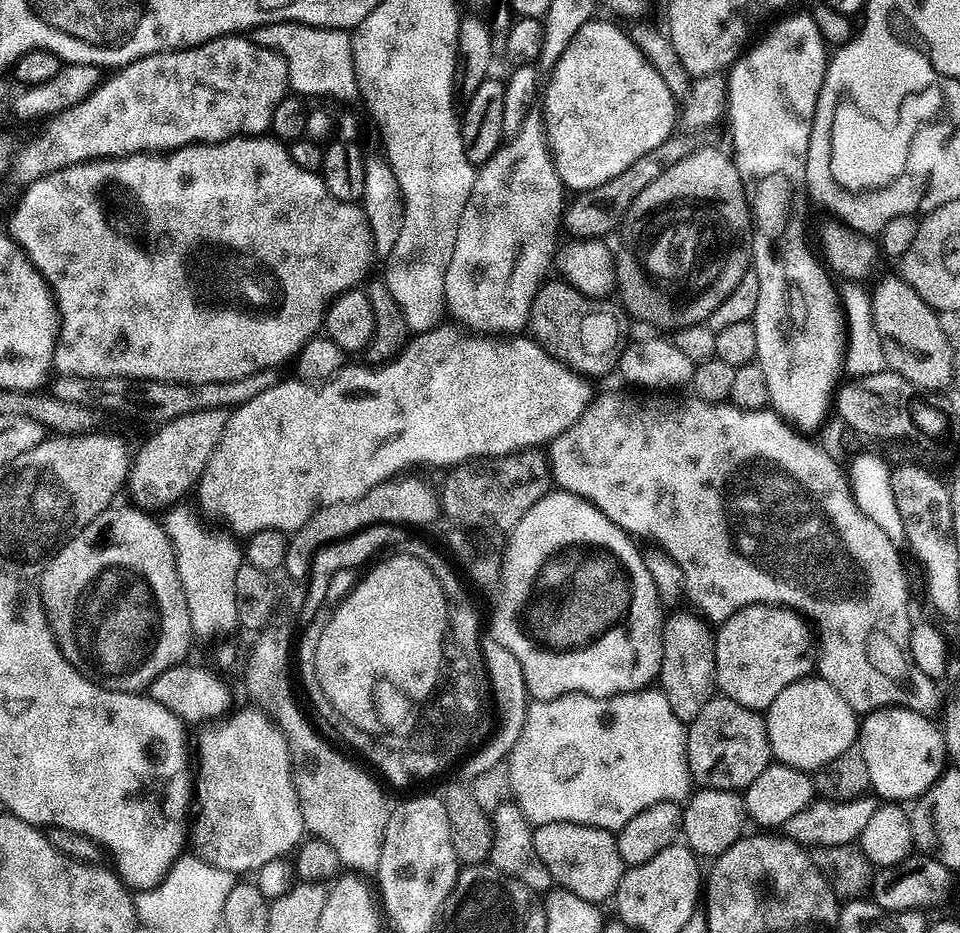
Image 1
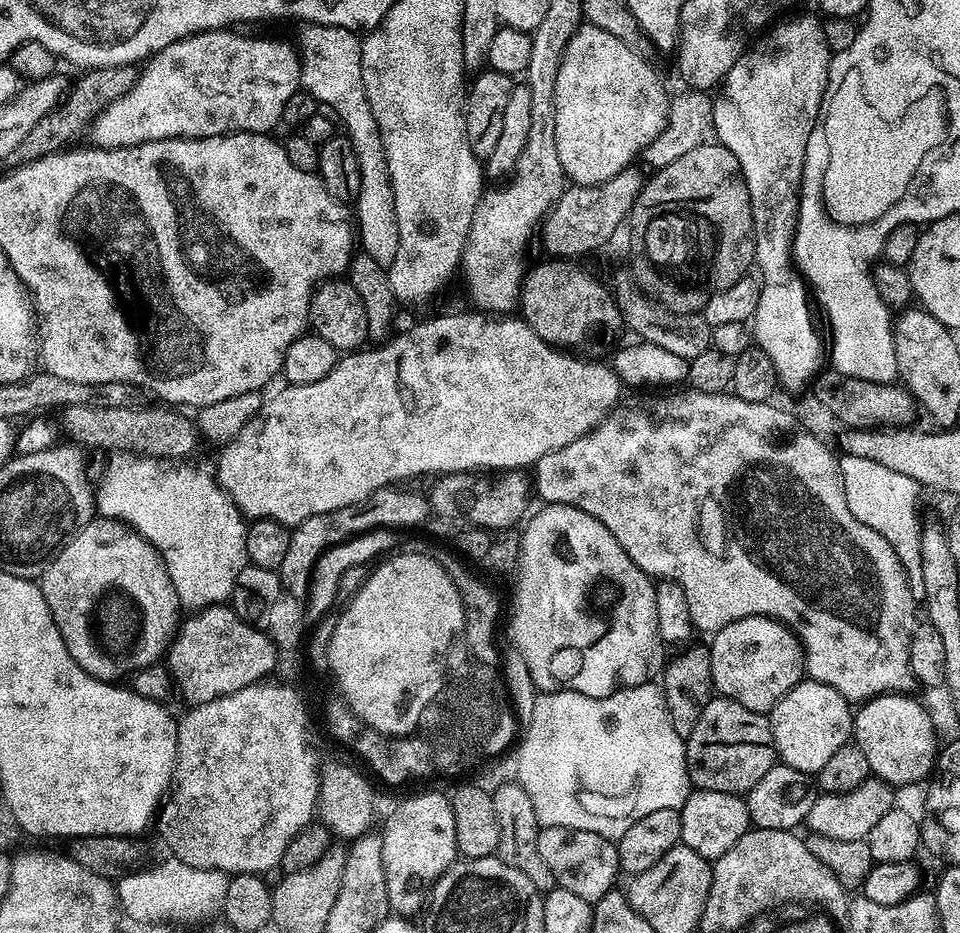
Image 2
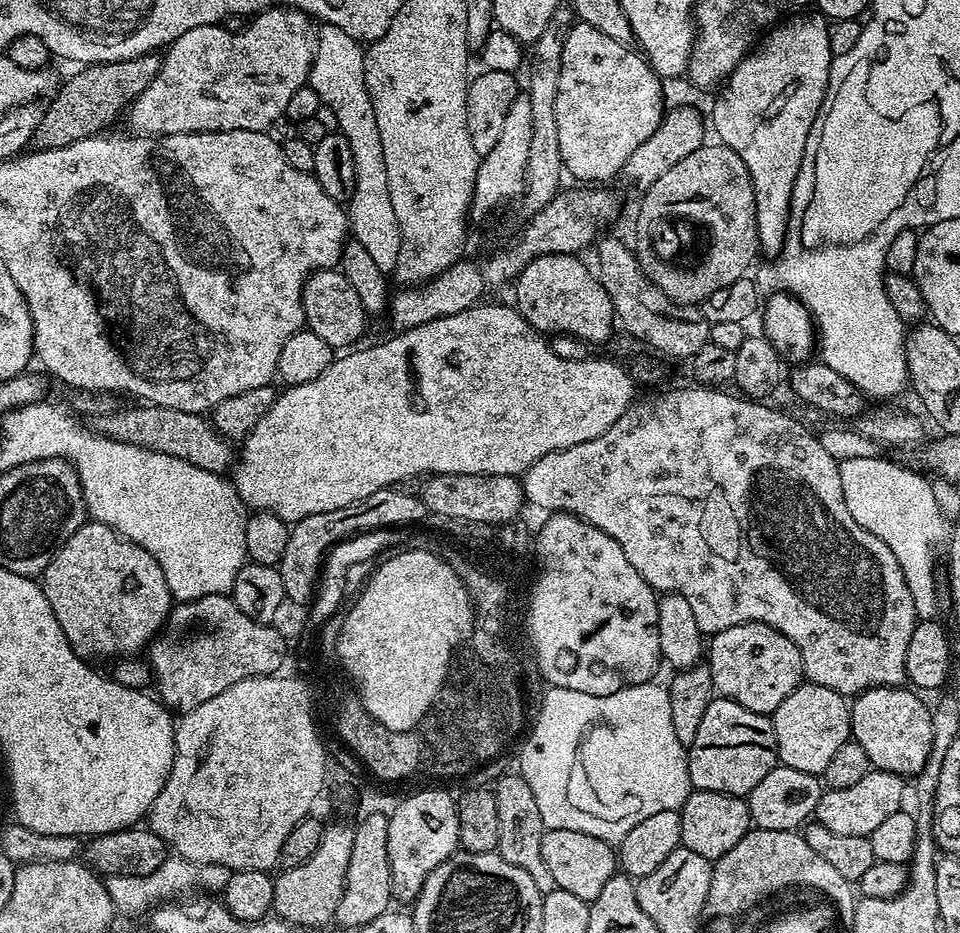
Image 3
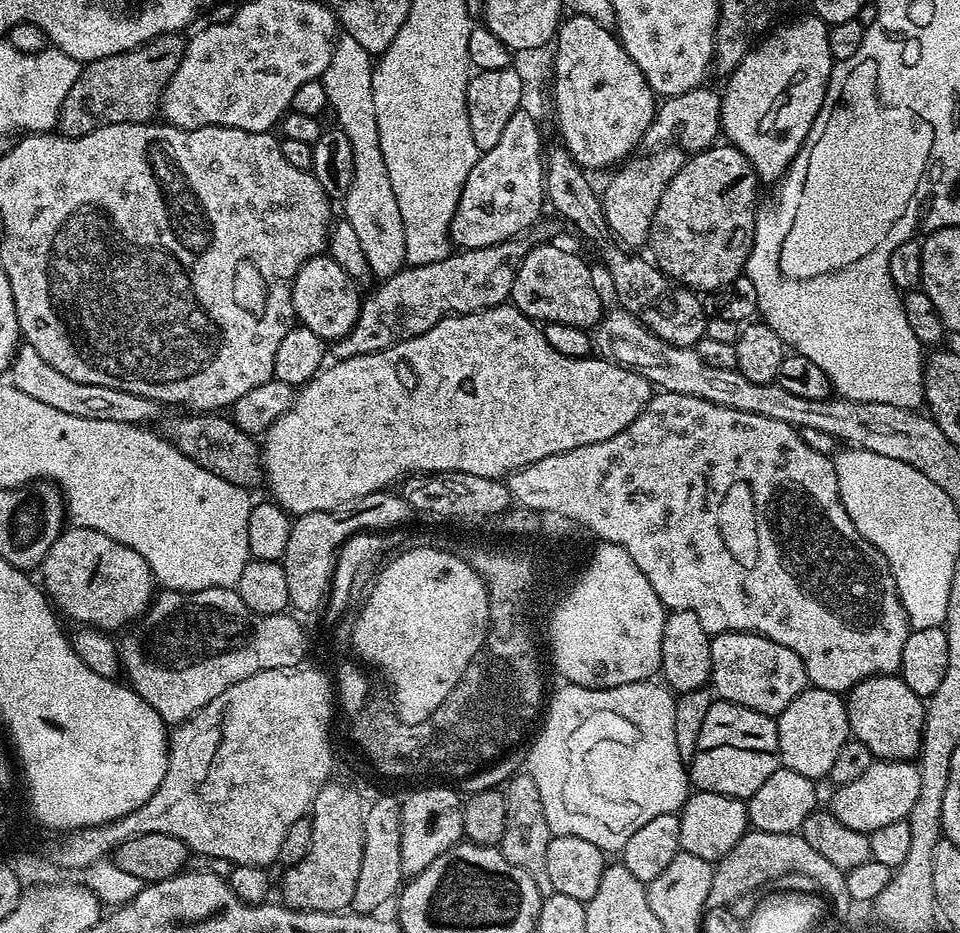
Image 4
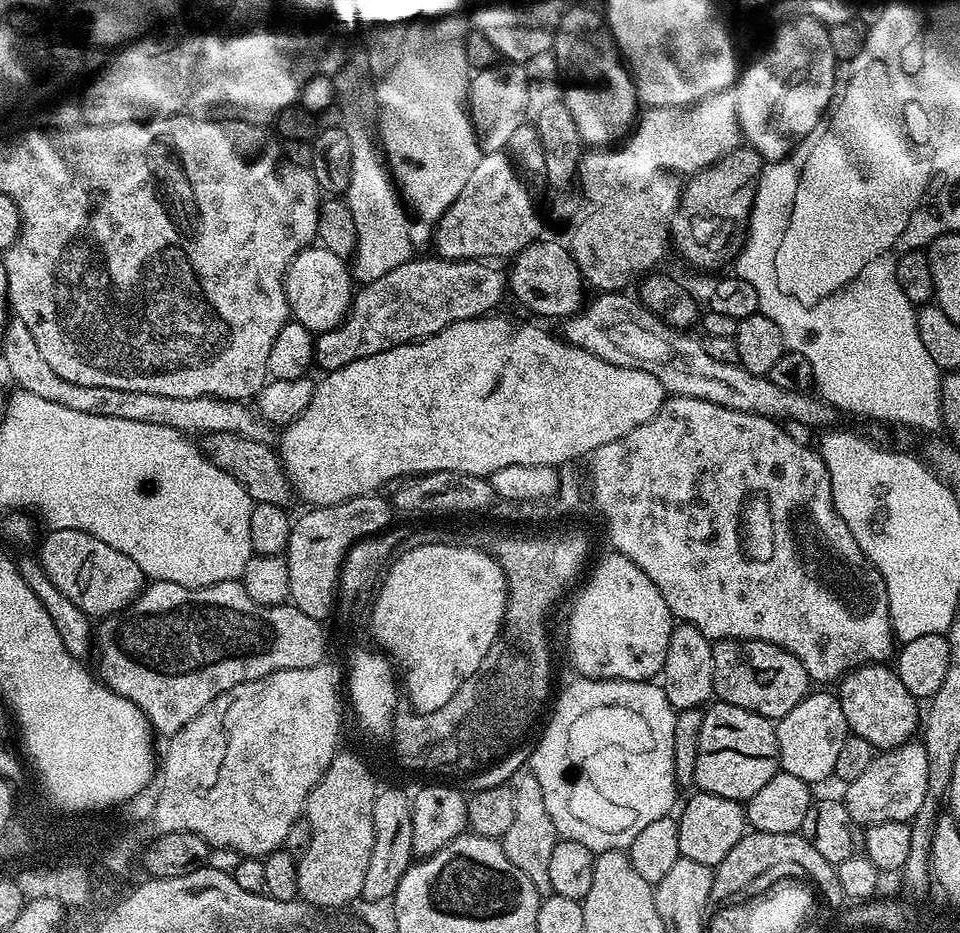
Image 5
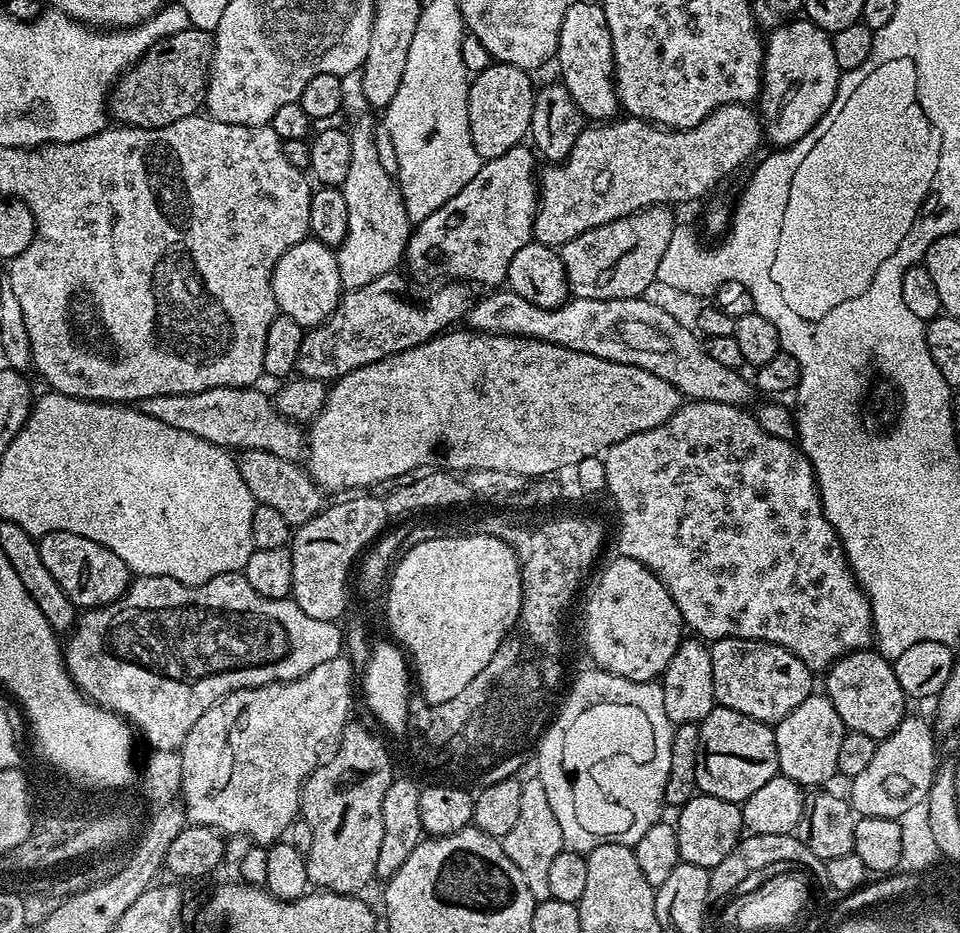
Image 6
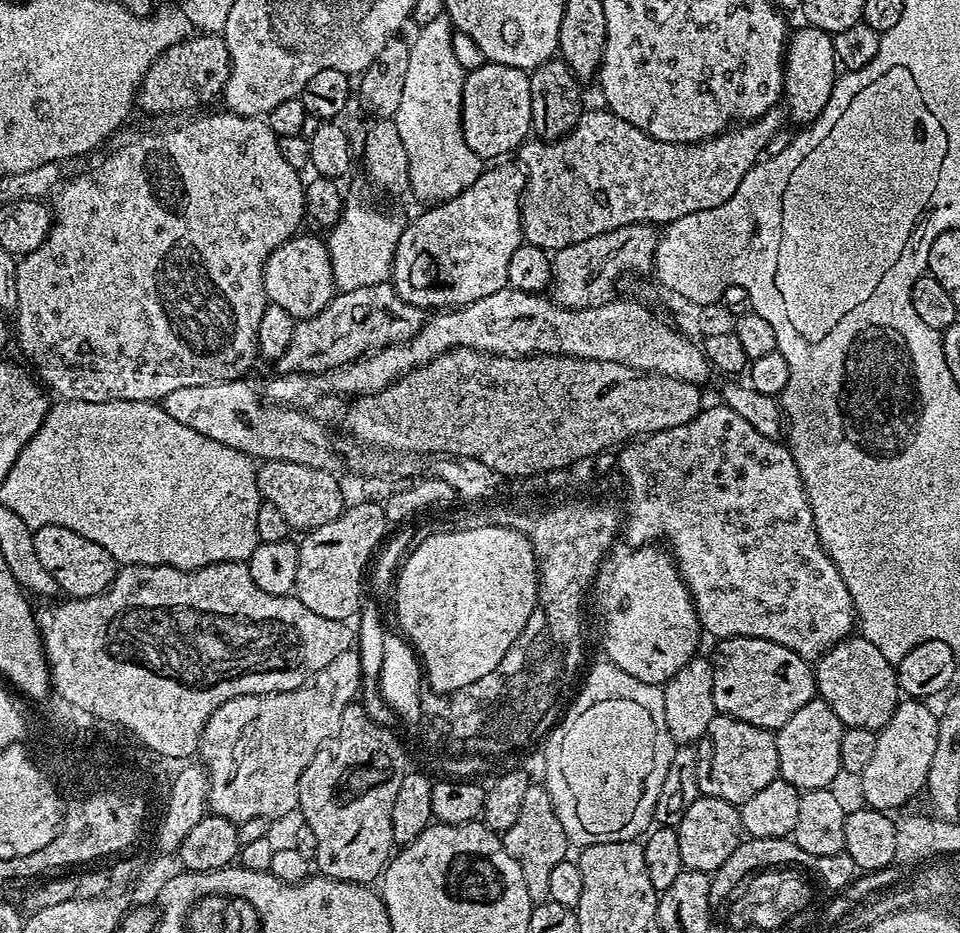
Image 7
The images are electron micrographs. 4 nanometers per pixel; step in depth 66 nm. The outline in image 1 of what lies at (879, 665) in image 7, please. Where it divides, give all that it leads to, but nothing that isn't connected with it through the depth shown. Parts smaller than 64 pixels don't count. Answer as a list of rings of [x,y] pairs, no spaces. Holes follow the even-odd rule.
[[[879,708],[859,721],[858,747],[870,773],[871,791],[881,801],[915,801],[944,772],[944,734],[941,725],[932,719],[909,708]]]

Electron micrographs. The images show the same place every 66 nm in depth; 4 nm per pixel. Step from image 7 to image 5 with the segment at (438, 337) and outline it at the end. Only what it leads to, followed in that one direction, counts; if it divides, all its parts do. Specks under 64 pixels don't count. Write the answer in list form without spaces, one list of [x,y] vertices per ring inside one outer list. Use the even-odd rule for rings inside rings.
[[[623,291],[604,292],[597,300],[589,299],[574,316],[563,321],[565,341],[614,366],[646,370],[662,382],[665,393],[686,398],[702,398],[702,402],[714,402],[714,406],[726,406],[726,410],[738,410],[746,414],[758,414],[768,420],[783,422],[793,420],[809,424],[813,430],[823,429],[834,417],[834,409],[807,391],[795,392],[774,386],[767,376],[750,374],[738,362],[718,362],[706,354],[699,339],[688,336],[687,331],[671,328],[660,316],[656,316],[640,303],[639,299],[626,296]]]

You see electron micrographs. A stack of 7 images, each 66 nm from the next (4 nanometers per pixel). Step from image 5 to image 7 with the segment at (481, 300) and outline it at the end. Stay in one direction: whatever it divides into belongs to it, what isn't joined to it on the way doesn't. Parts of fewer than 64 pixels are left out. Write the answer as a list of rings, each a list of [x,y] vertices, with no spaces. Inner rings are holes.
[[[388,282],[349,292],[337,291],[316,317],[297,320],[294,338],[290,338],[286,354],[275,361],[275,371],[280,374],[301,372],[320,376],[352,364],[363,356],[370,356],[373,352],[381,352],[383,348],[405,344],[419,334],[425,319],[425,309],[405,302]]]

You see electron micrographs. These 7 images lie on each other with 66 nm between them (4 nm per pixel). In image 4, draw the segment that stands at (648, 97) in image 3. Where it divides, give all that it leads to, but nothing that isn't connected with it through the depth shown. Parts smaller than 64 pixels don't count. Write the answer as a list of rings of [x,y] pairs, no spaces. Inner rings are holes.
[[[569,15],[561,23],[554,37],[554,51],[554,83],[550,92],[556,95],[562,146],[585,170],[611,169],[627,161],[635,153],[632,151],[636,144],[638,148],[643,141],[658,107],[642,70],[626,54],[613,29],[598,26],[598,22],[585,16]]]

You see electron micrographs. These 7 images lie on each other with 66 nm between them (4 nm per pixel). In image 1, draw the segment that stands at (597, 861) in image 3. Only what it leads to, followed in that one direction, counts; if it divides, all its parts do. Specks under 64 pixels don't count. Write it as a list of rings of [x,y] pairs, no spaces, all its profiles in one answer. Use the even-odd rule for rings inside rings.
[[[546,822],[533,827],[532,837],[534,850],[538,850],[542,866],[550,870],[553,885],[570,890],[595,905],[599,905],[600,900],[611,901],[615,897],[626,865],[618,854],[616,837],[609,829],[574,822]]]

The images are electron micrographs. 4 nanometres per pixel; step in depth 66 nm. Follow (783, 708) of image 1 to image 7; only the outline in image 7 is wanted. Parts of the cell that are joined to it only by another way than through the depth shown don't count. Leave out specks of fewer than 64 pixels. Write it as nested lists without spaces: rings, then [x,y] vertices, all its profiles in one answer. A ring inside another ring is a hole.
[[[813,698],[790,718],[775,733],[778,746],[779,779],[795,788],[807,790],[810,788],[826,788],[835,785],[836,775],[841,775],[842,769],[842,734],[845,726],[830,710],[828,703],[819,698]]]

